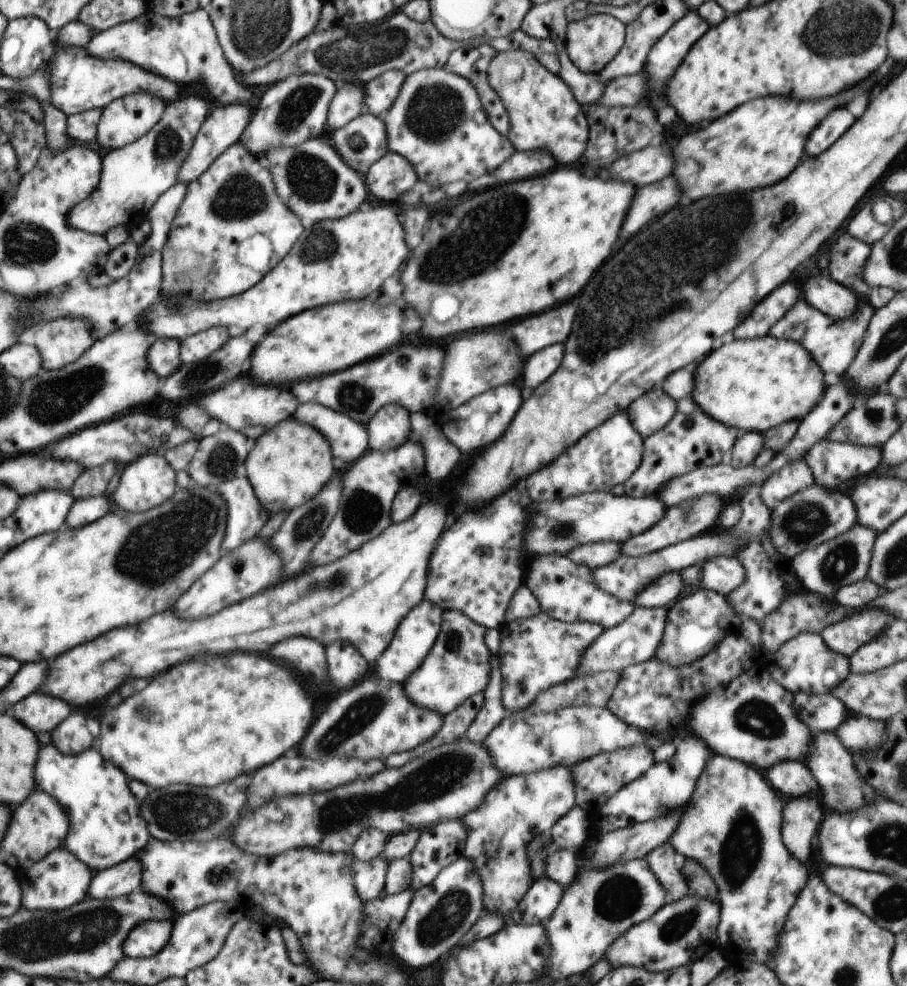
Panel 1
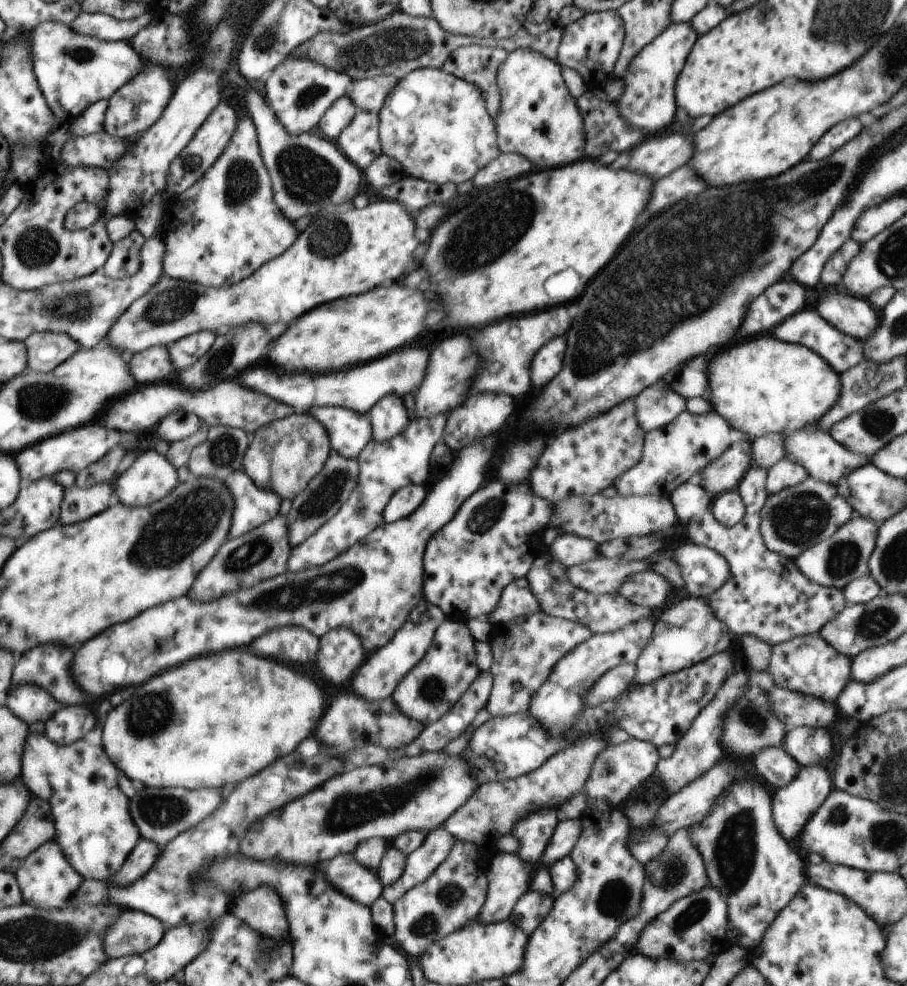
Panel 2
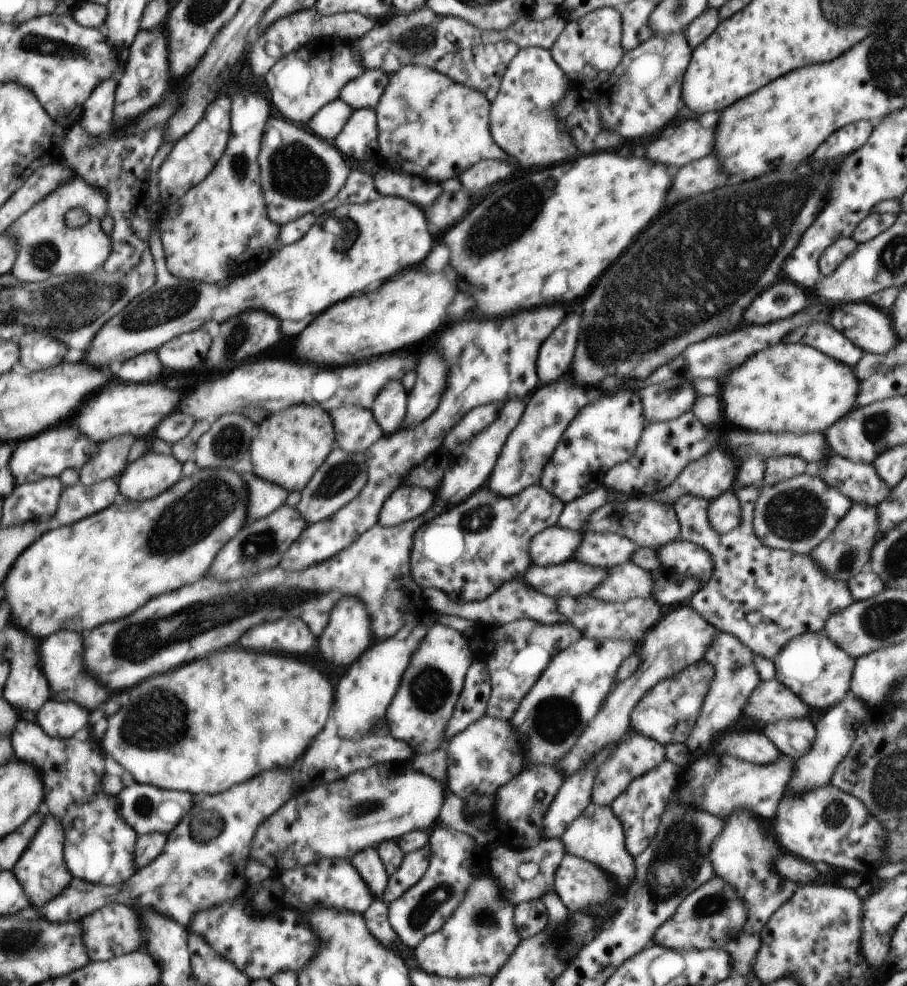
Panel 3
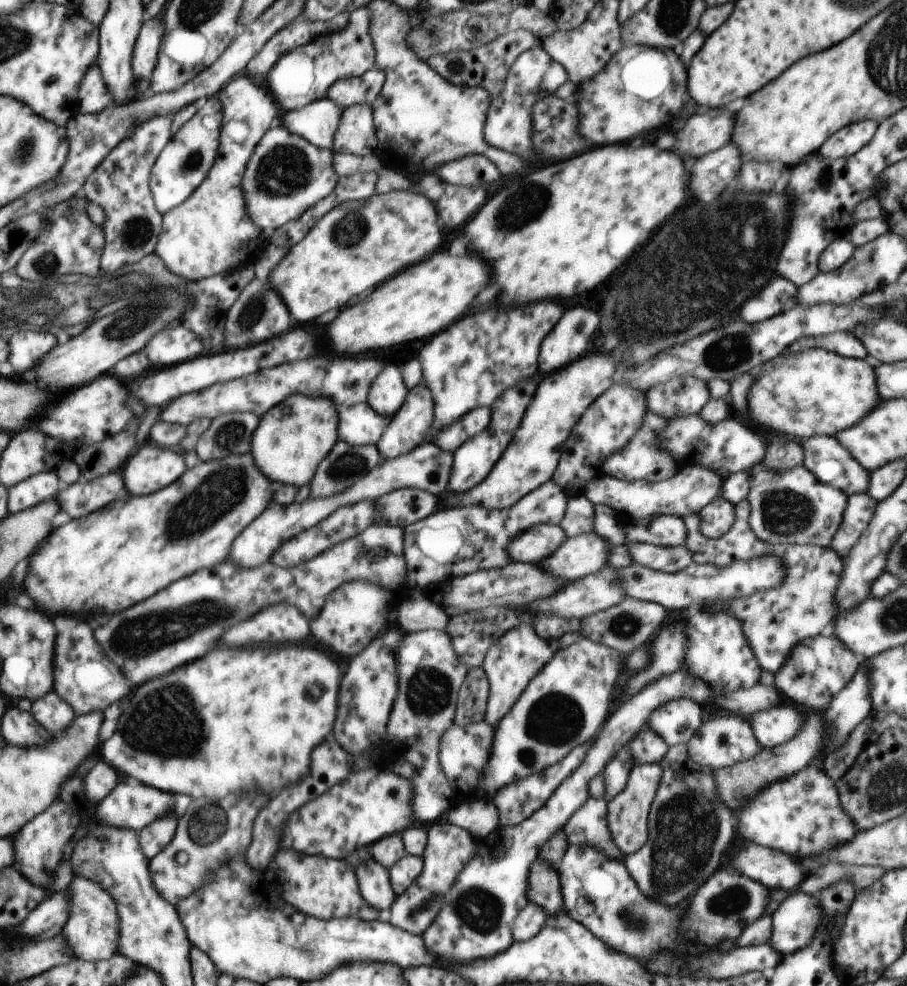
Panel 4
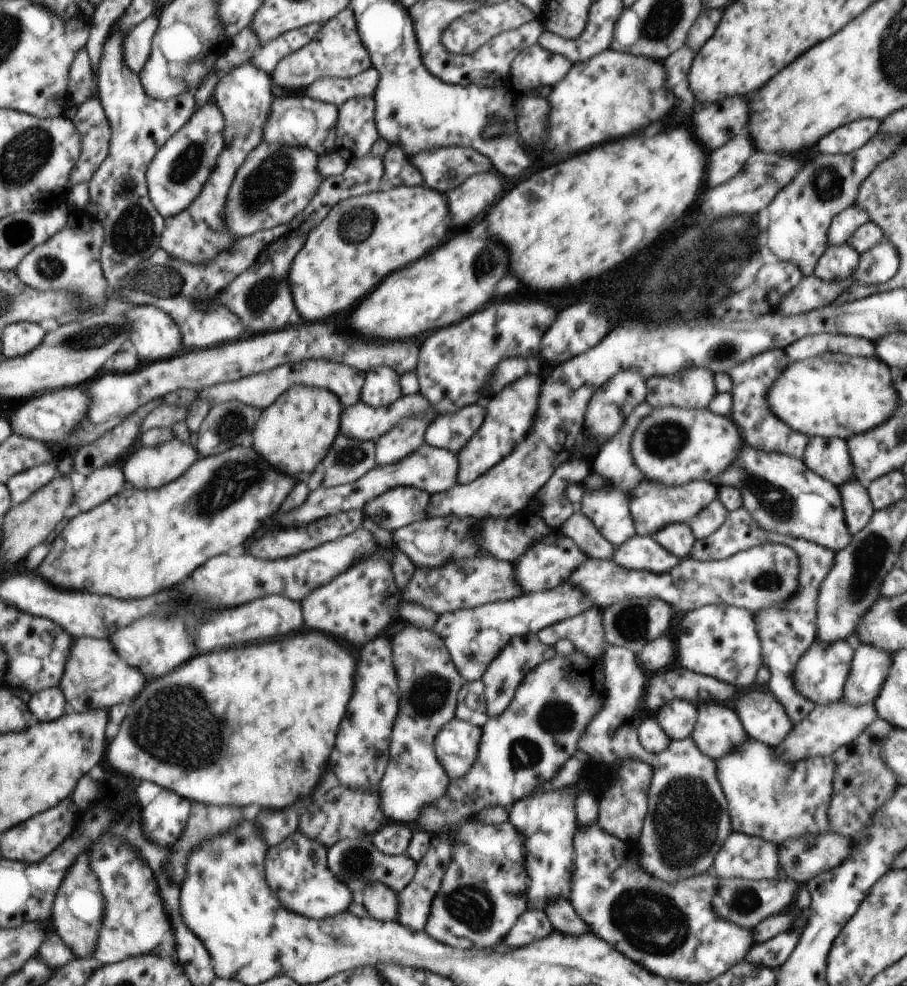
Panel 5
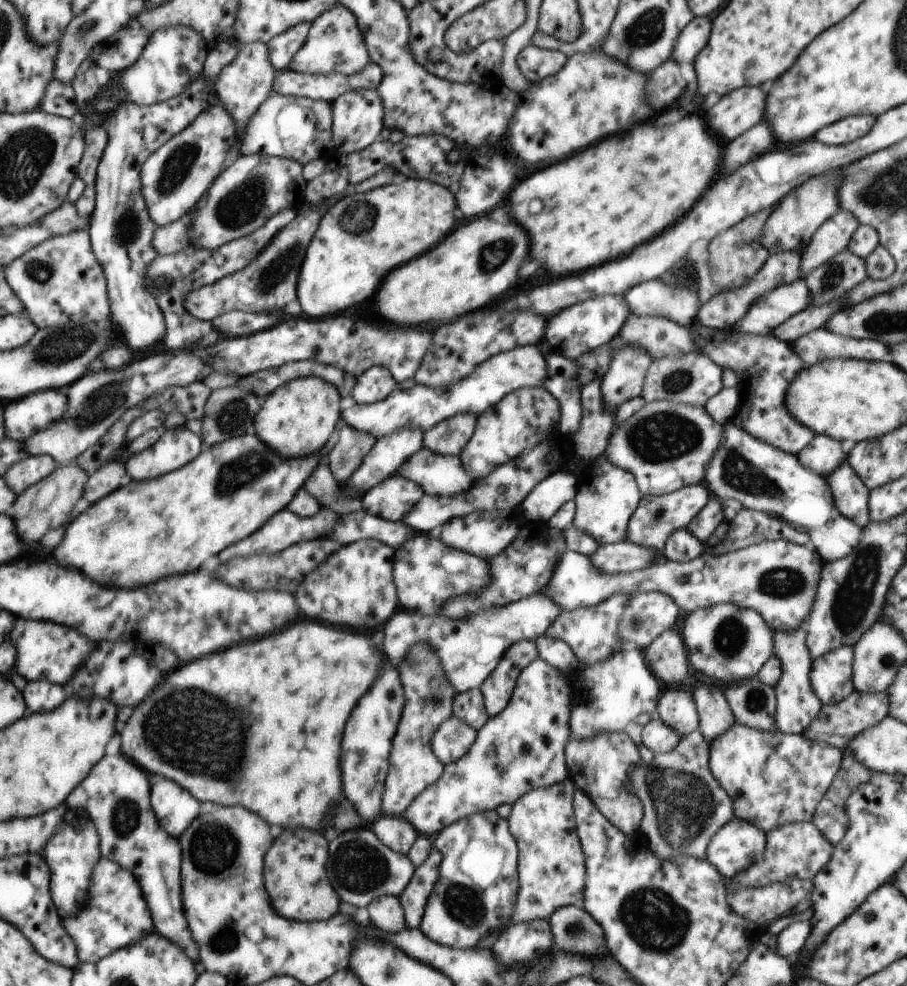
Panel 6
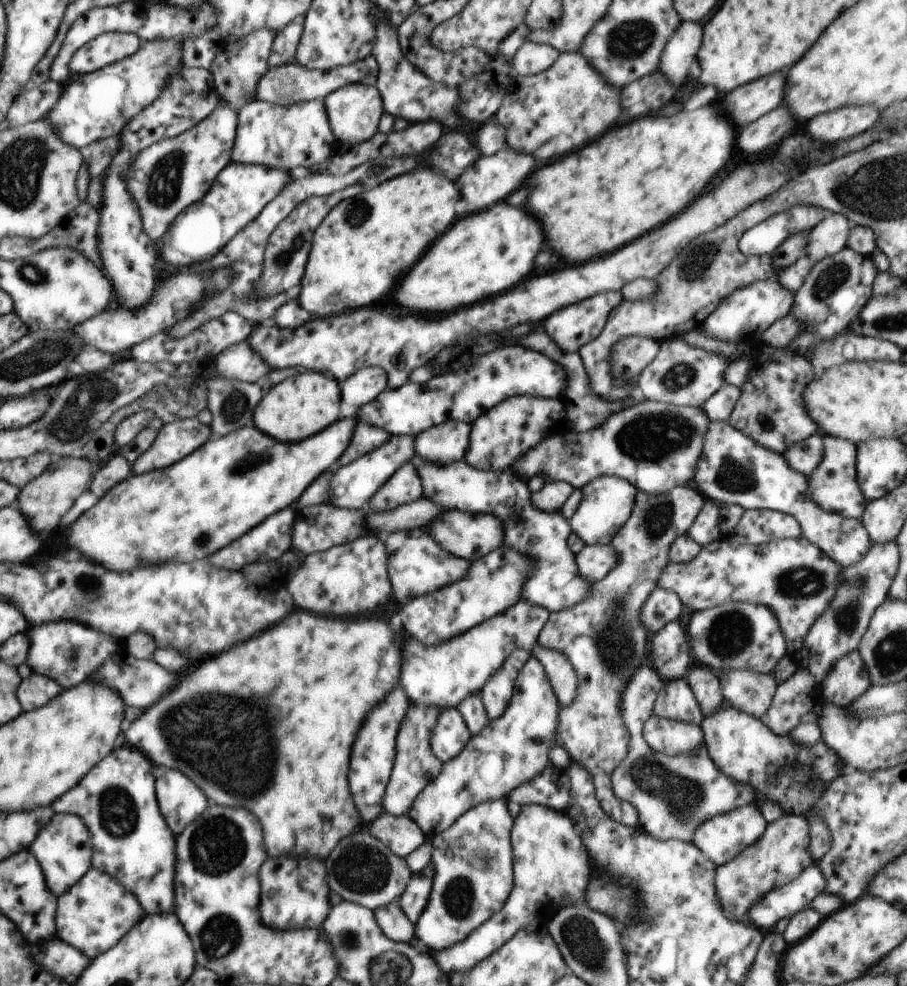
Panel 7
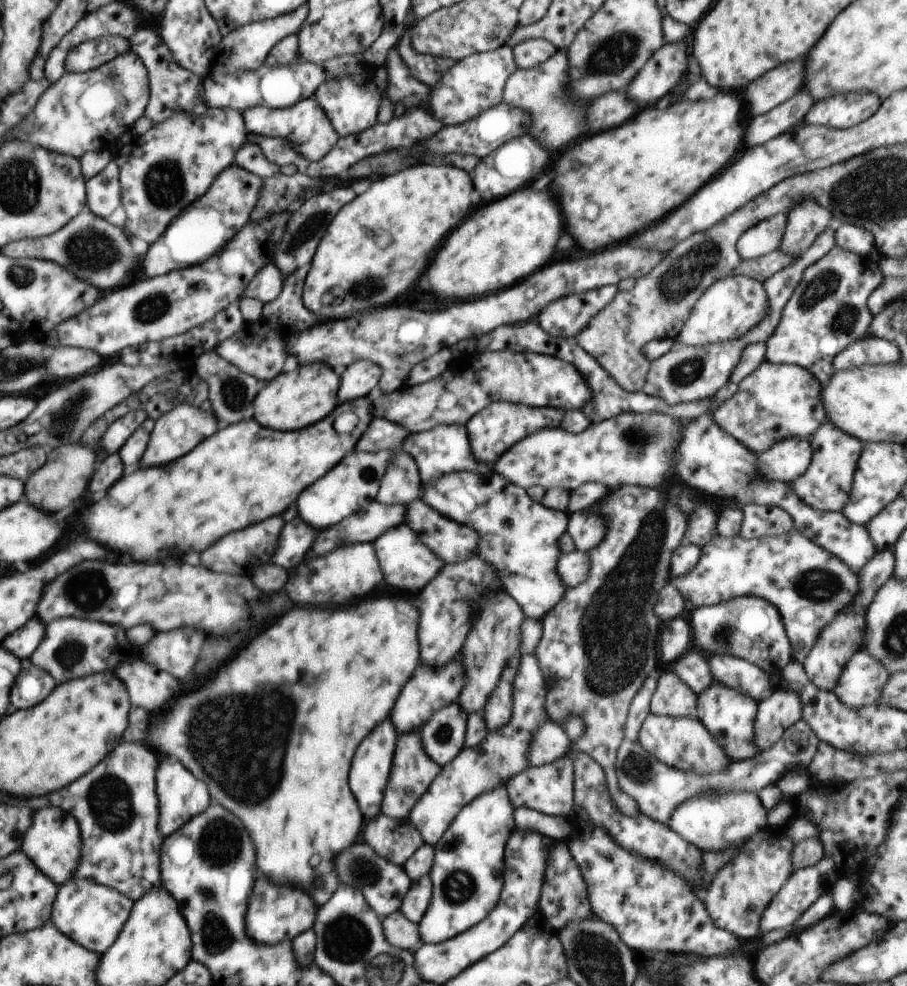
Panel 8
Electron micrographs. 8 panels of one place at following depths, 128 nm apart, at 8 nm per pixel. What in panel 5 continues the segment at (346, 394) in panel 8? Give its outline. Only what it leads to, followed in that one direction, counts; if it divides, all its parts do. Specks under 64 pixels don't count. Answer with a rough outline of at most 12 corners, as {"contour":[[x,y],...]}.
{"contour":[[387,366],[367,372],[361,400],[390,406],[403,394],[401,376]]}

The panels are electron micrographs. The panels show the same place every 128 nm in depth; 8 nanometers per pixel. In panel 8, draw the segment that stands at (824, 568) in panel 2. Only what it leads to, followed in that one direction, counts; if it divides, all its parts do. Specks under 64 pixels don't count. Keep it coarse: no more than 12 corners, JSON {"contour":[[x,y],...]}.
{"contour":[[832,422],[791,481],[810,508],[844,510],[864,443]]}

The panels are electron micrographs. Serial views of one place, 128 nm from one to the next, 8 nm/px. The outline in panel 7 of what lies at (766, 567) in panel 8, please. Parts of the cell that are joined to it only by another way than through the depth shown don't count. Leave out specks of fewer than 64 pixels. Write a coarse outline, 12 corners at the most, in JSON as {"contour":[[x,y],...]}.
{"contour":[[804,536],[721,537],[657,583],[690,612],[768,606],[792,655],[842,568]]}

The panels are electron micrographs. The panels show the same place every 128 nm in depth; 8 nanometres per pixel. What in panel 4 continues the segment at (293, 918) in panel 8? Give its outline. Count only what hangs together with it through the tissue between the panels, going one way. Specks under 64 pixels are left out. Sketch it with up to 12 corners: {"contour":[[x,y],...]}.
{"contour":[[278,850],[282,898],[306,916],[366,904],[347,860]]}

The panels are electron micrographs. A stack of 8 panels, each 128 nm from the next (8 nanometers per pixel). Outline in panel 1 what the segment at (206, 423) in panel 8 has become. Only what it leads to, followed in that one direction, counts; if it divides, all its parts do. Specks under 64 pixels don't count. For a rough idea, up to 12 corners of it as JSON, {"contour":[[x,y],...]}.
{"contour":[[141,454],[120,468],[113,506],[139,513],[176,490],[173,465]]}

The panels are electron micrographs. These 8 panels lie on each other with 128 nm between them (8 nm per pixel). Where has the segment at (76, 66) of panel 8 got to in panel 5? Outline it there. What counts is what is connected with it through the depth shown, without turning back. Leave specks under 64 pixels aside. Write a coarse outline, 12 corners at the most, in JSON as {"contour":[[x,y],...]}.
{"contour":[[156,16],[137,24],[124,38],[130,70],[142,72],[160,26]]}

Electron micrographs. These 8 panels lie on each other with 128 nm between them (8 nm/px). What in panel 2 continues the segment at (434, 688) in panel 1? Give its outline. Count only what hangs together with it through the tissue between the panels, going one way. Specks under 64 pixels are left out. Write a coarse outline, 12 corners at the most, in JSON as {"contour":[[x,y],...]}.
{"contour":[[446,617],[393,692],[426,725],[480,676],[466,623]]}

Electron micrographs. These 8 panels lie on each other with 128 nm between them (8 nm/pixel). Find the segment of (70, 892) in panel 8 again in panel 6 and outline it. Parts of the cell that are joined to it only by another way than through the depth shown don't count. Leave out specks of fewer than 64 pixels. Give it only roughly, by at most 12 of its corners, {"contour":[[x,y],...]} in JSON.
{"contour":[[108,858],[61,920],[82,962],[154,928],[140,886]]}

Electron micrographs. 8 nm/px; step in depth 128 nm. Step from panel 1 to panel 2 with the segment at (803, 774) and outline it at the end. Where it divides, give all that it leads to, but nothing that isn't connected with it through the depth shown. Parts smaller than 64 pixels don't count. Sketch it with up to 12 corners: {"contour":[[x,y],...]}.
{"contour":[[782,748],[752,758],[756,774],[774,788],[786,786],[798,764]]}

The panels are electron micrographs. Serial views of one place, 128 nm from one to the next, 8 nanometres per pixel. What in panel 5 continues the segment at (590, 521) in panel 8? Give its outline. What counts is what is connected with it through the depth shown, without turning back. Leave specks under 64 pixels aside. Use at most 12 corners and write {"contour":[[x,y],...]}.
{"contour":[[636,406],[591,469],[608,486],[577,506],[615,547],[636,535],[630,494],[644,480],[630,442],[654,407]]}

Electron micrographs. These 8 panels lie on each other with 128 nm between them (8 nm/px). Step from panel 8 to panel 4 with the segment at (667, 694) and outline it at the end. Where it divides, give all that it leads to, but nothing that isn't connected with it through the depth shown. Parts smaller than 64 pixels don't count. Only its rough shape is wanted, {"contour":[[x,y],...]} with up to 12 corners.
{"contour":[[680,698],[652,710],[645,728],[668,746],[696,736],[704,710]]}

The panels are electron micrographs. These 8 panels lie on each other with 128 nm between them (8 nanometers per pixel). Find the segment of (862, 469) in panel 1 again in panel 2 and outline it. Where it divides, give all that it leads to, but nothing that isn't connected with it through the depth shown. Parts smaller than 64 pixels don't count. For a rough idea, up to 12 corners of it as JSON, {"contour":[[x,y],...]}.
{"contour":[[816,426],[788,434],[785,456],[836,486],[871,463]]}

